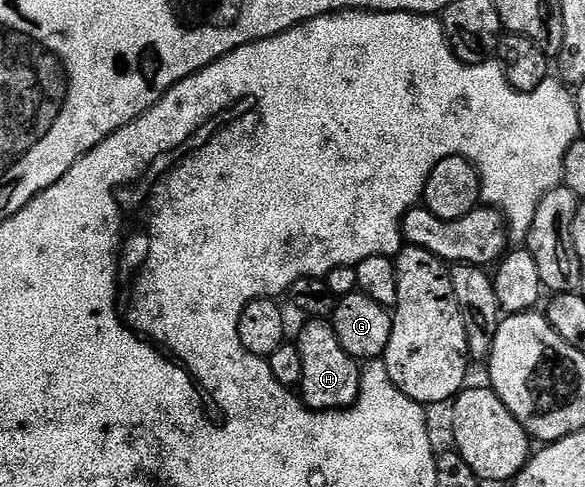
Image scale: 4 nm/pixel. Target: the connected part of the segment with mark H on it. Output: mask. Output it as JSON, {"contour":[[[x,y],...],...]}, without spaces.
{"contour":[[[313,318],[305,321],[300,330],[300,385],[299,397],[310,410],[346,410],[360,395],[362,366],[352,358],[338,340],[331,321]]]}

